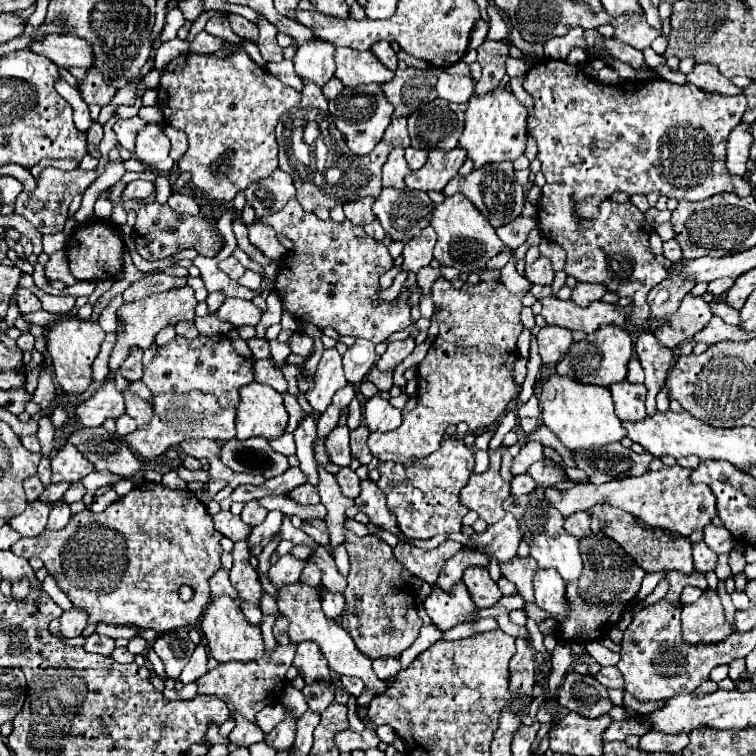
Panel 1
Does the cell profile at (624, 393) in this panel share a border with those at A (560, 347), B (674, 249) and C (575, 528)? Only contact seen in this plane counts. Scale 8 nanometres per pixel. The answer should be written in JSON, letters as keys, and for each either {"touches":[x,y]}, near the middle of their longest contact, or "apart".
{"A":"apart","B":"apart","C":"apart"}

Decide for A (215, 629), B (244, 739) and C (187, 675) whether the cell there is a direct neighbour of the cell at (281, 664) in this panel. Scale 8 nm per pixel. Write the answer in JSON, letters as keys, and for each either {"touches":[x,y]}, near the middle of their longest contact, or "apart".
{"A":{"touches":[243,661]},"B":{"touches":[243,716]},"C":{"touches":[202,676]}}

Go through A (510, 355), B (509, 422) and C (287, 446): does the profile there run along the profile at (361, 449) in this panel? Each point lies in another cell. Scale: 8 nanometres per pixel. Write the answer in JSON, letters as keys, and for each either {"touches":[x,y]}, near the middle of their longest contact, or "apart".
{"A":{"touches":[368,446]},"B":"apart","C":"apart"}

